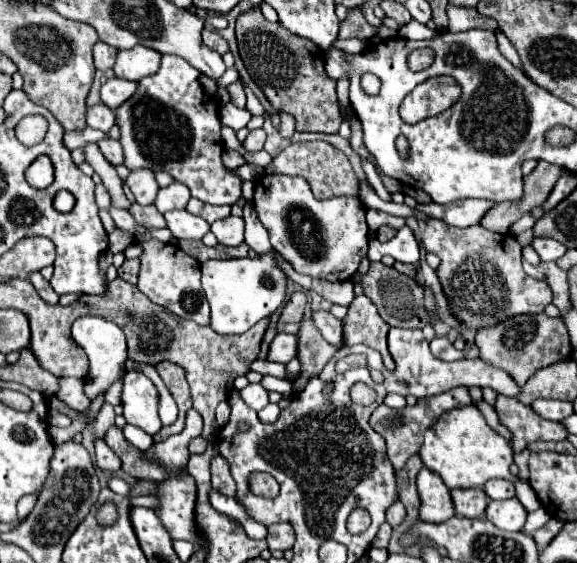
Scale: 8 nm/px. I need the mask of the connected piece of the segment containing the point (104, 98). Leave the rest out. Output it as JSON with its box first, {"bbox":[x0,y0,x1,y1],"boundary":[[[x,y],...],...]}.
{"bbox":[101,76,137,108],"boundary":[[[111,76],[101,86],[101,102],[109,108],[119,108],[123,102],[127,102],[137,92],[137,82],[127,82],[123,78]]]}

